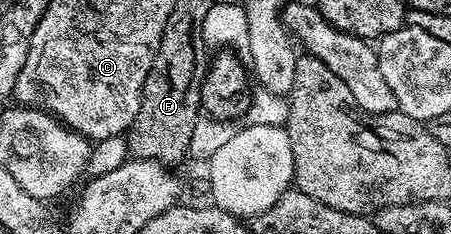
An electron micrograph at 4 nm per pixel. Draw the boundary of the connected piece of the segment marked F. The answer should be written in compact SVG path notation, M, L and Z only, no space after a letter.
M169 27L161 33L161 45L153 57L153 65L149 69L149 77L145 77L145 85L141 93L141 105L137 109L137 117L133 117L131 127L125 133L127 150L132 159L148 159L164 165L176 165L189 155L189 141L193 141L193 129L201 117L201 92L203 77L207 74L209 55L203 52L205 40L203 27Z

